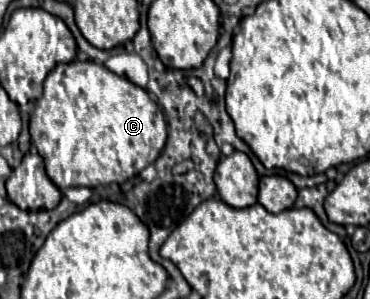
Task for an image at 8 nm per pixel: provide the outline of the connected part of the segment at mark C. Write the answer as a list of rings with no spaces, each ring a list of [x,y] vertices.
[[[72,61],[52,69],[44,81],[44,95],[38,99],[29,122],[31,142],[44,157],[46,173],[52,183],[64,191],[68,187],[100,187],[124,183],[136,177],[146,165],[154,163],[166,145],[166,121],[148,95],[148,91],[128,83],[120,75],[112,75],[104,65],[94,61]]]

